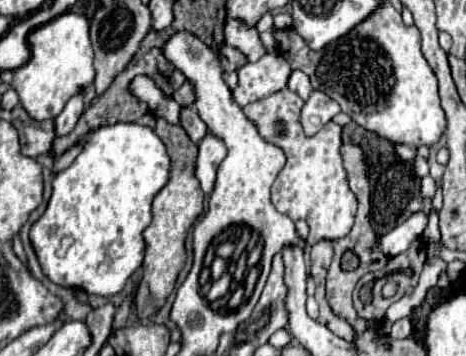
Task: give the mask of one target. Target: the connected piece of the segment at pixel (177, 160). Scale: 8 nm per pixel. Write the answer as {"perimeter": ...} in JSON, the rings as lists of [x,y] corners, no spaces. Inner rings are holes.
{"perimeter":[[[156,117],[154,133],[162,139],[162,143],[168,149],[168,157],[172,161],[170,167],[170,179],[168,183],[158,191],[152,203],[152,223],[144,229],[144,241],[146,241],[146,257],[142,265],[142,281],[136,291],[136,311],[142,321],[152,317],[158,307],[166,301],[166,297],[172,293],[176,277],[180,269],[184,267],[186,251],[184,251],[184,241],[186,233],[196,221],[196,217],[204,209],[204,193],[200,189],[198,179],[194,177],[194,165],[196,165],[196,155],[198,155],[198,145],[192,143],[186,135],[186,131],[180,125],[170,125],[168,121],[162,121]]]}

